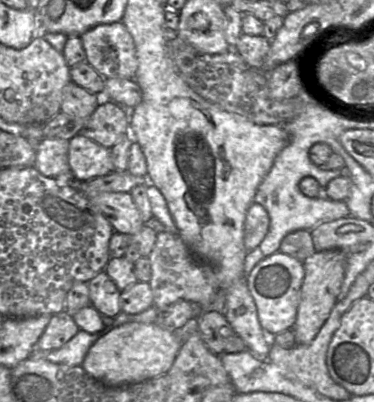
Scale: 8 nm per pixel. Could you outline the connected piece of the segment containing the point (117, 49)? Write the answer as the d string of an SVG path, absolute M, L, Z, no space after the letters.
M121 21L97 25L80 39L85 61L103 78L134 79L138 68L136 48Z

